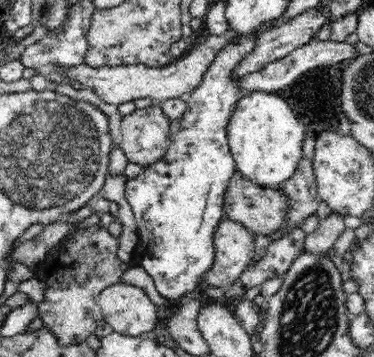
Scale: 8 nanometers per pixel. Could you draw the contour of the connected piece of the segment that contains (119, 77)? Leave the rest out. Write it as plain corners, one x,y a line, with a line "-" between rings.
207,34
205,40
198,47
192,48
188,54
185,53
179,59
161,68
152,68
143,64
93,68
83,62
79,65
67,66
62,73
72,81
78,81
82,87
91,89
100,99
103,99
105,103
111,103
111,105
119,106
127,101
137,101
143,97
149,97
149,99
160,103
179,98
183,93
191,93
196,87
199,87
215,56
229,42
237,40
238,38
232,34
223,36

